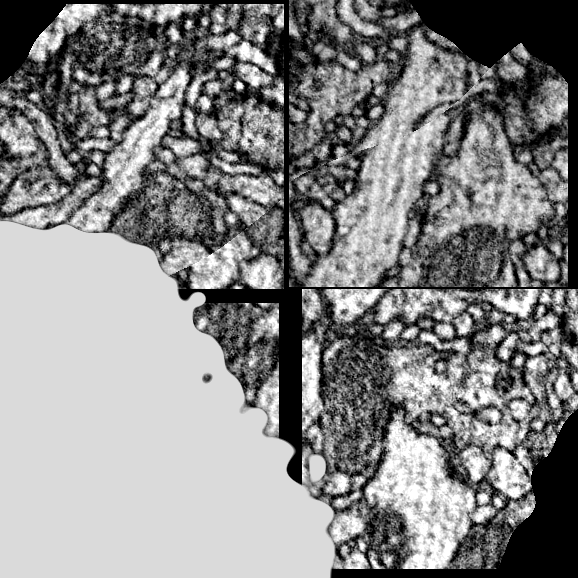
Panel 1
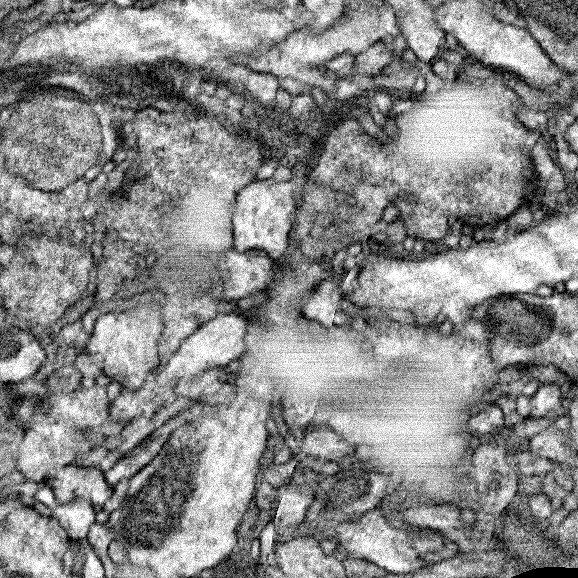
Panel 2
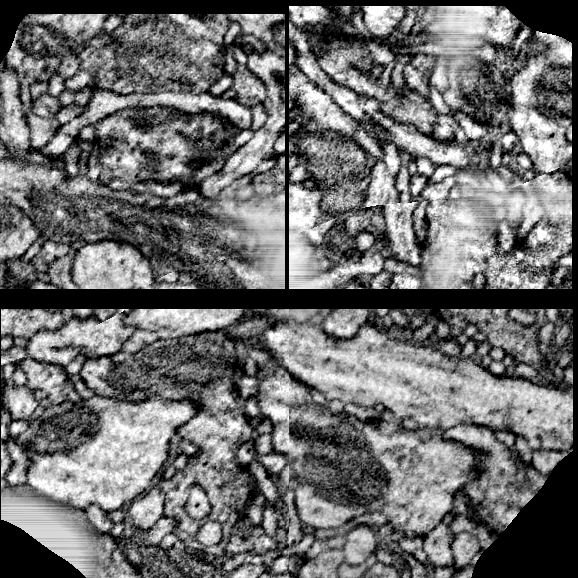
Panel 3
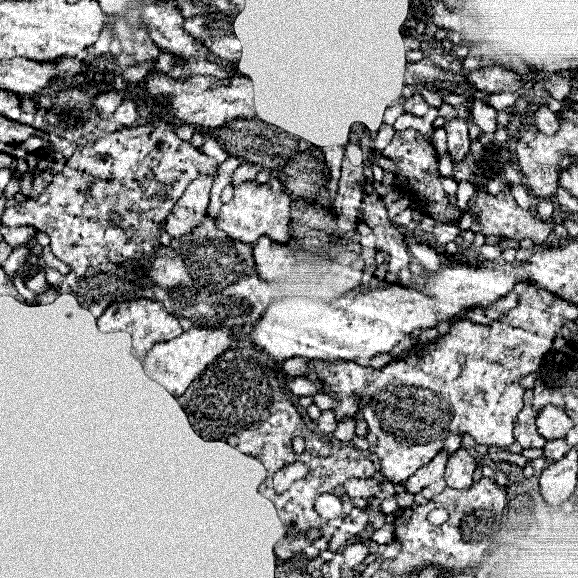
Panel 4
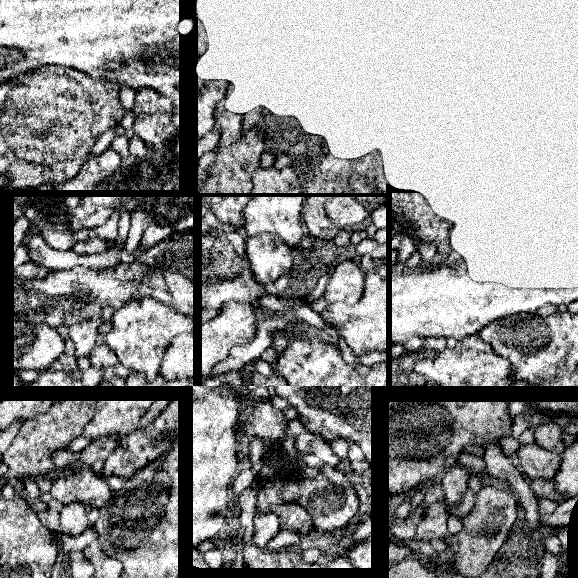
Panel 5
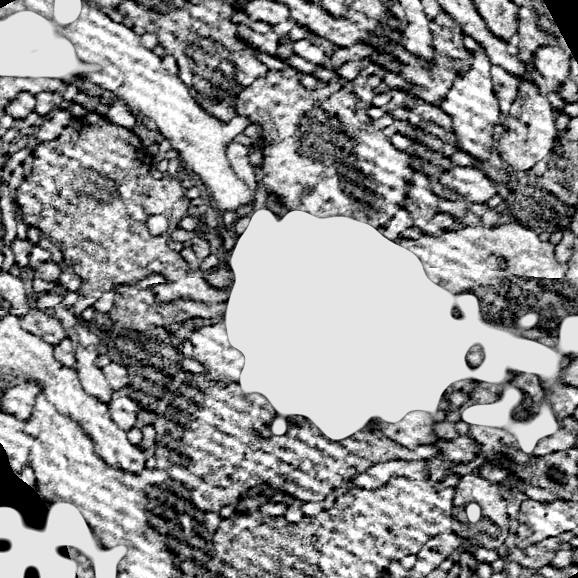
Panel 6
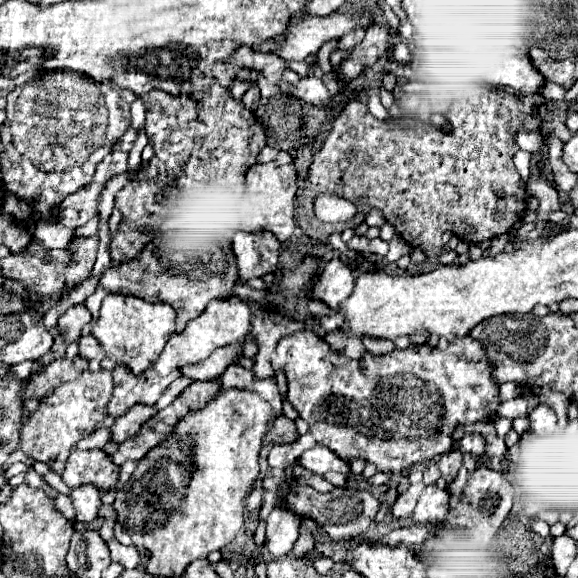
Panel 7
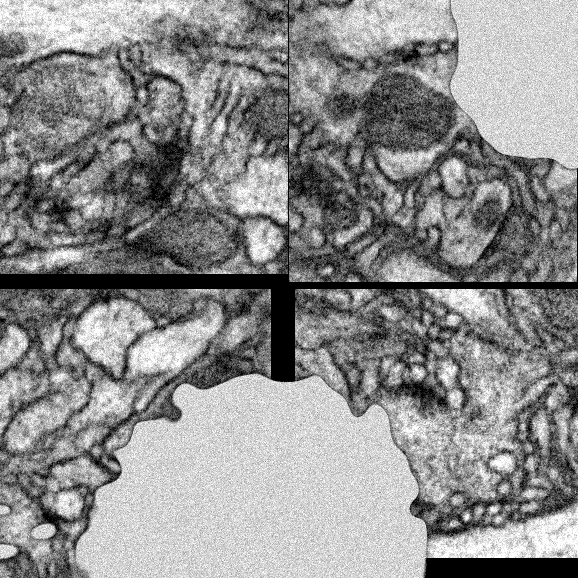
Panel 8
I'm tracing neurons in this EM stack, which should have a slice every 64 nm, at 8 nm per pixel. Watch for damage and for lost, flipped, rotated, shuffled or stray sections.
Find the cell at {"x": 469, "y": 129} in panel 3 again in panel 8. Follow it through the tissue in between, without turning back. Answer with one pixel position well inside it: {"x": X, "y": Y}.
{"x": 390, "y": 313}

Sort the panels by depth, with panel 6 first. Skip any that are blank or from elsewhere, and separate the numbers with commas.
6, 2, 7, 5, 8, 3, 1, 4

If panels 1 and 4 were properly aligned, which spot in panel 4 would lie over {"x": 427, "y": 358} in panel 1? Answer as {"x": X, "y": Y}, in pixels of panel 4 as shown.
{"x": 294, "y": 431}

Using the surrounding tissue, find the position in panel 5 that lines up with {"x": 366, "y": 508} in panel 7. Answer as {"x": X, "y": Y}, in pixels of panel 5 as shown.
{"x": 351, "y": 497}

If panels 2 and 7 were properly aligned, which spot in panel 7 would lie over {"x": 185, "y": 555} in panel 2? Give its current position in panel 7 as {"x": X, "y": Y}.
{"x": 191, "y": 536}

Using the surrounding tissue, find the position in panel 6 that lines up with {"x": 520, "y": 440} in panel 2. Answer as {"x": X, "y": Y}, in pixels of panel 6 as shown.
{"x": 314, "y": 11}

